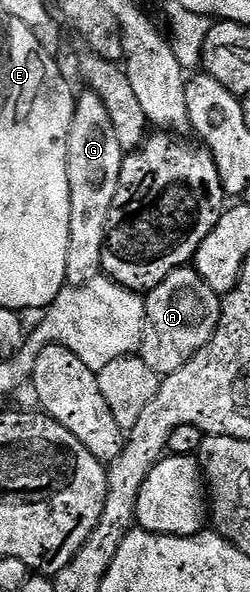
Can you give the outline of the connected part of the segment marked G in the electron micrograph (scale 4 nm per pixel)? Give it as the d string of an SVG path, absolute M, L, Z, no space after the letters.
M88 91L77 97L75 115L71 119L71 131L67 135L67 179L71 195L71 223L69 224L69 254L65 280L71 285L85 285L91 279L102 276L101 256L107 244L107 230L111 225L111 214L115 206L113 200L117 188L121 186L121 162L123 150L115 136L115 127L111 127L111 115L99 99L99 95Z

